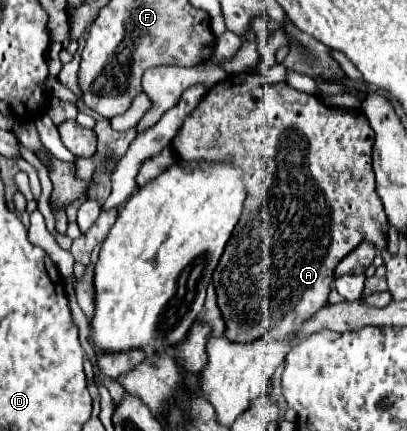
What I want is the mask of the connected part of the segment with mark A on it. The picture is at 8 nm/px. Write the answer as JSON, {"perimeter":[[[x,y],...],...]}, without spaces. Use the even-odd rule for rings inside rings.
{"perimeter":[[[239,73],[211,87],[173,137],[173,155],[175,159],[179,155],[183,163],[233,163],[243,171],[247,187],[243,213],[213,273],[227,339],[253,343],[263,335],[265,339],[289,337],[327,305],[333,271],[343,257],[363,241],[375,245],[377,251],[387,247],[389,221],[375,193],[375,173],[371,165],[375,131],[367,123],[367,117],[361,115],[357,107],[327,107],[317,95],[297,91],[287,83],[257,85],[257,73]]]}

